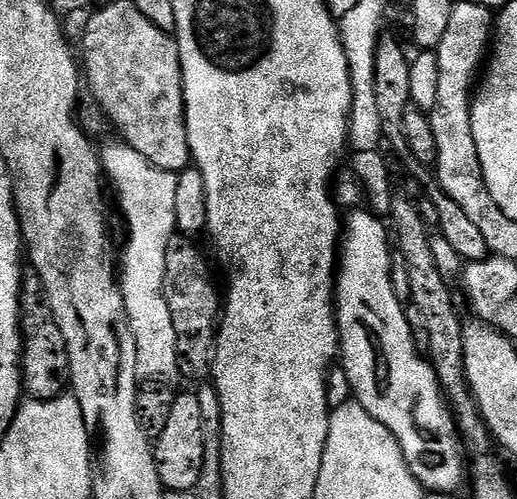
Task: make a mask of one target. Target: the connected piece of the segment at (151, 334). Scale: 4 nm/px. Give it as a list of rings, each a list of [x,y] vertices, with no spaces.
[[[124,140],[109,142],[99,150],[99,157],[106,175],[109,174],[121,193],[121,210],[125,213],[125,222],[129,225],[129,239],[125,242],[125,255],[119,258],[119,281],[121,295],[125,301],[125,311],[131,332],[135,336],[137,349],[137,373],[142,379],[160,378],[173,380],[179,367],[175,324],[171,320],[171,308],[165,299],[165,273],[167,272],[167,248],[178,233],[175,216],[175,192],[177,174],[163,171],[153,166]]]

